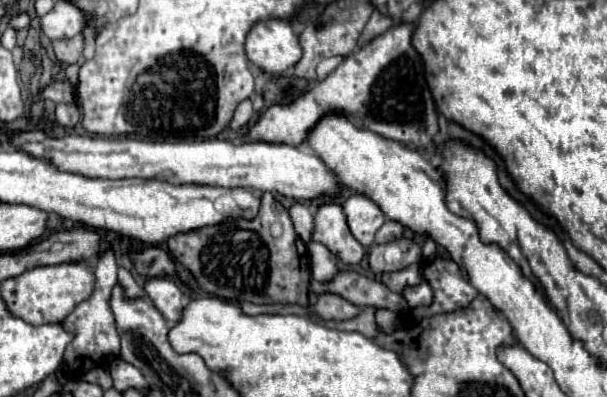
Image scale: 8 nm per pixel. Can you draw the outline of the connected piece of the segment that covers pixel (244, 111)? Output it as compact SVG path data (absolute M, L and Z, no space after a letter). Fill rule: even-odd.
M245 99L239 103L239 107L231 119L231 129L235 129L235 131L241 129L243 125L247 125L251 121L251 117L253 117L253 107L251 107L251 101Z

